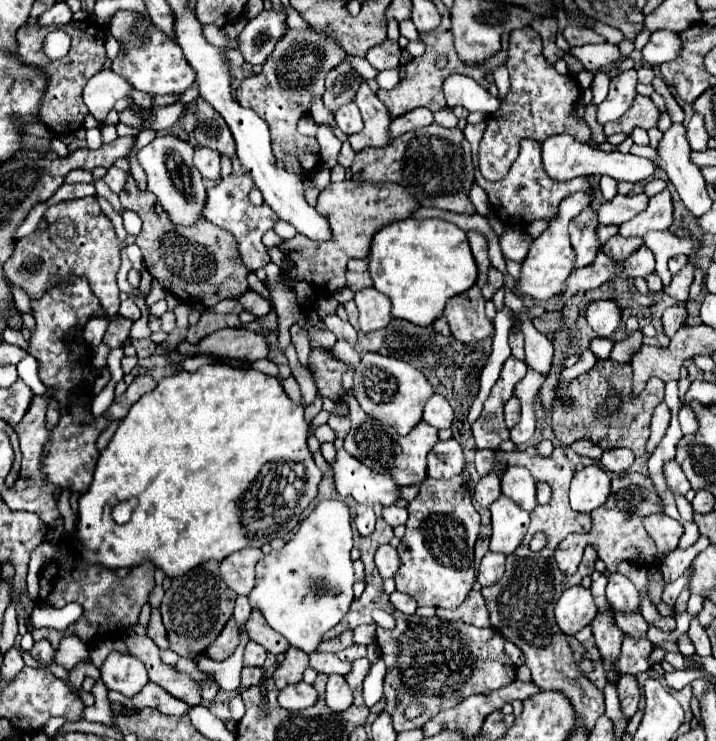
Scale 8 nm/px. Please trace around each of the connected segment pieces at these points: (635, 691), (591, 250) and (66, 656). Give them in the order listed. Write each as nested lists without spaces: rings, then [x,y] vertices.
[[[624,673],[618,681],[618,697],[622,703],[622,711],[626,717],[632,717],[638,709],[638,701],[640,701],[640,689],[638,689],[638,679],[636,675],[628,675]]]
[[[588,207],[580,213],[580,217],[570,221],[570,241],[572,249],[576,253],[576,267],[590,265],[596,257],[596,251],[600,249],[600,243],[596,239],[596,215],[594,207]]]
[[[76,633],[64,637],[54,653],[54,661],[58,665],[64,665],[66,669],[72,669],[76,663],[86,659],[88,659],[88,645]]]

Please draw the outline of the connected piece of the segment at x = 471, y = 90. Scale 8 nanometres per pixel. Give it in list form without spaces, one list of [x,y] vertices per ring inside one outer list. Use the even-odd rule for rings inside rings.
[[[450,75],[444,81],[444,95],[448,107],[464,107],[470,113],[480,111],[484,115],[494,113],[500,105],[498,97],[492,97],[480,83],[466,75]]]

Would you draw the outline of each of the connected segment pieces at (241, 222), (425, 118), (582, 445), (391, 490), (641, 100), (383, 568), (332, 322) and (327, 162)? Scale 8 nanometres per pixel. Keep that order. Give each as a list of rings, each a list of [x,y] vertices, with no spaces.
[[[230,175],[230,177],[218,181],[212,189],[208,189],[208,197],[206,197],[206,203],[204,203],[204,217],[208,221],[212,221],[214,225],[220,225],[222,229],[226,229],[234,235],[236,247],[238,247],[238,253],[240,253],[244,267],[248,271],[256,271],[270,261],[268,251],[262,243],[262,235],[268,229],[274,227],[278,217],[274,213],[274,221],[272,221],[272,209],[268,205],[254,207],[248,199],[250,189],[252,189],[252,179],[248,175]]]
[[[418,107],[414,111],[404,113],[402,117],[392,119],[392,125],[388,129],[390,129],[390,137],[400,137],[402,133],[408,133],[408,131],[420,129],[420,127],[426,127],[430,123],[434,123],[432,111],[428,111],[424,107]]]
[[[574,441],[574,443],[570,445],[570,449],[572,449],[576,455],[590,457],[590,459],[594,459],[594,461],[598,461],[600,455],[602,455],[602,449],[600,449],[598,445],[594,445],[592,441]]]
[[[344,449],[336,451],[336,459],[332,463],[332,471],[334,471],[334,485],[336,491],[340,493],[342,499],[348,499],[352,503],[352,511],[354,511],[354,523],[356,529],[360,531],[360,535],[370,535],[374,531],[374,505],[392,505],[398,499],[398,485],[390,479],[388,473],[378,473],[366,465],[362,465],[358,459],[354,459],[352,455],[348,455]]]
[[[636,95],[630,111],[626,111],[624,117],[620,117],[620,121],[614,121],[614,123],[604,125],[604,133],[606,135],[612,135],[612,133],[620,133],[622,131],[622,133],[630,135],[630,131],[634,127],[644,127],[644,129],[656,127],[658,125],[658,119],[660,119],[660,111],[652,103],[652,99],[650,97]]]
[[[380,545],[378,551],[375,553],[375,564],[378,567],[378,573],[382,579],[386,577],[392,577],[400,565],[400,559],[398,559],[398,553],[392,545]]]
[[[328,315],[324,317],[324,323],[338,337],[338,341],[348,341],[350,345],[356,345],[358,331],[348,321],[342,321],[338,315]]]
[[[318,125],[316,138],[320,146],[322,161],[325,166],[331,169],[337,164],[342,143],[333,134],[331,128],[325,127],[325,125]]]

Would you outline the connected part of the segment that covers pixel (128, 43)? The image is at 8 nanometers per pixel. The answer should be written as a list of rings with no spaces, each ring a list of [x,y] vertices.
[[[118,11],[110,23],[110,33],[120,41],[122,51],[112,61],[112,71],[122,75],[134,89],[146,91],[150,95],[166,95],[166,93],[184,93],[196,79],[188,61],[184,61],[184,53],[180,45],[160,33],[154,25],[150,25],[136,11]]]

